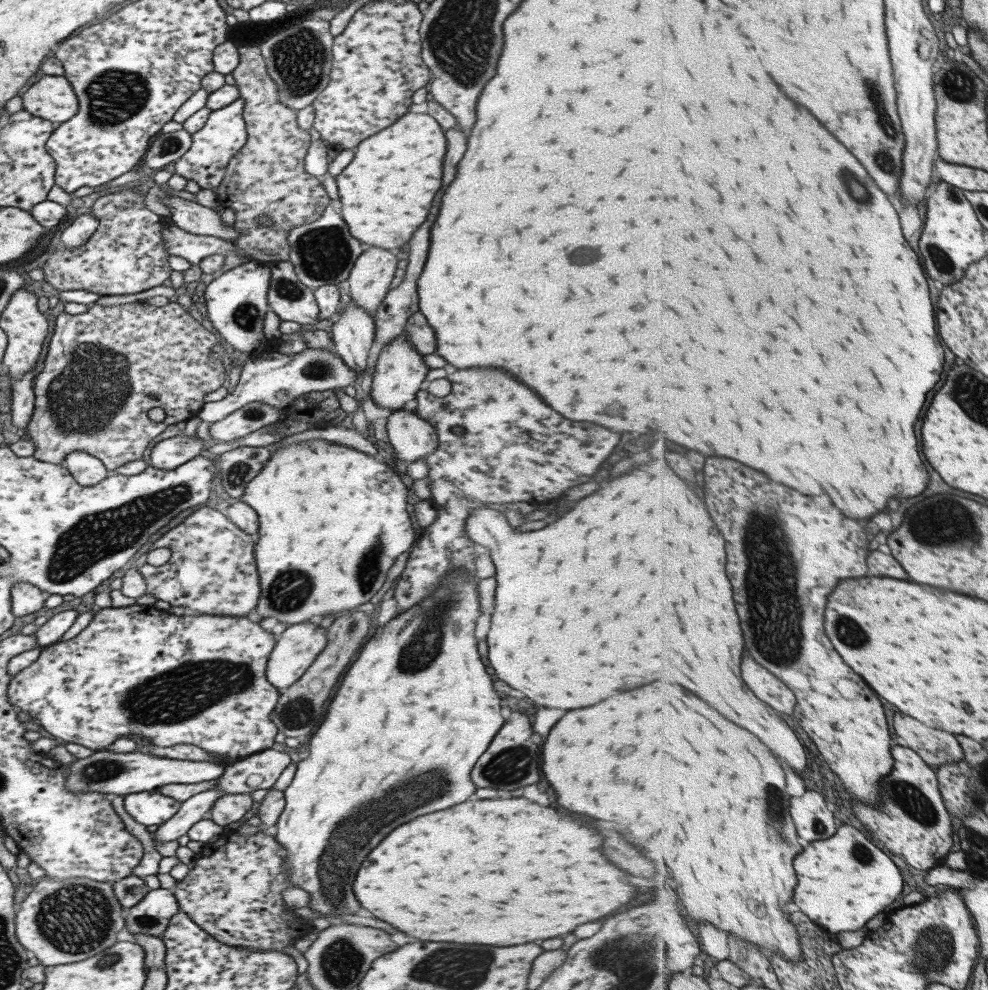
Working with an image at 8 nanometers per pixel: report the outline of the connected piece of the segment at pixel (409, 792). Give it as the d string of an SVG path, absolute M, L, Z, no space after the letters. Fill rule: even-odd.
M449 571L440 578L439 586L431 592L431 596L427 596L425 600L421 600L421 604L415 606L415 614L413 614L413 608L407 608L405 612L401 612L395 618L385 622L381 634L369 638L361 646L361 650L357 652L357 658L347 666L347 670L341 676L339 686L337 686L339 692L333 694L333 698L327 704L327 711L323 720L311 738L308 738L307 758L296 761L292 781L282 792L284 807L274 824L277 826L274 839L282 846L283 850L287 851L287 855L283 857L284 866L281 867L281 870L288 874L292 886L309 893L311 900L307 907L319 912L317 926L339 924L338 921L333 921L331 918L337 918L343 914L355 914L359 910L359 904L355 902L353 892L351 892L353 876L355 876L359 864L363 862L363 858L367 856L367 852L371 848L375 848L387 832L391 832L399 824L405 824L405 822L421 816L421 814L443 810L443 808L449 808L453 804L465 802L475 792L475 786L469 780L469 768L475 764L475 760L481 756L481 752L487 748L487 744L491 742L491 738L496 736L504 722L501 714L499 714L499 710L501 710L499 700L503 696L491 686L492 681L489 680L490 676L485 671L482 658L477 653L476 639L473 637L475 622L482 614L479 610L476 585L473 577L465 571Z

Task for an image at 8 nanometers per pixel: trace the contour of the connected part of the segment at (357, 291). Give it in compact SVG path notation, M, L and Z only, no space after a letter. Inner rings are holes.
M369 247L353 261L346 278L349 296L354 304L373 315L394 277L397 257L395 252Z

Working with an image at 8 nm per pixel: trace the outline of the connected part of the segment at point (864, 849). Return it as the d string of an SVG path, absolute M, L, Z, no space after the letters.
M846 824L833 838L813 842L797 856L797 876L797 906L809 914L813 922L835 934L861 930L903 892L903 874L897 864L865 834Z

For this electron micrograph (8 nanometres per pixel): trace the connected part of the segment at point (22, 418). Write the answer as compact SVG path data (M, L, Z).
M33 369L24 372L20 379L11 380L11 402L10 402L10 418L12 424L17 428L25 430L29 417L34 407L34 394L31 382L34 379L35 372Z

